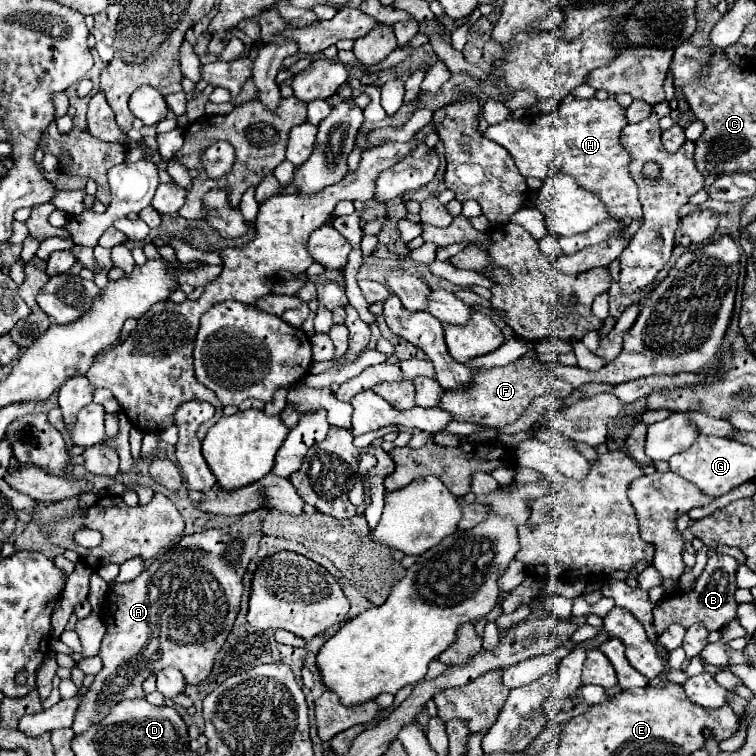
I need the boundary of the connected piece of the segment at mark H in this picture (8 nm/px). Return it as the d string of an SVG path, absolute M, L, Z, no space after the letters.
M566 96L550 114L492 124L484 136L510 152L524 178L534 176L546 180L546 174L554 172L572 174L582 188L600 192L600 200L608 206L614 220L624 220L642 214L638 188L628 174L630 154L620 144L624 124L628 124L624 108L614 98L576 100L574 96Z

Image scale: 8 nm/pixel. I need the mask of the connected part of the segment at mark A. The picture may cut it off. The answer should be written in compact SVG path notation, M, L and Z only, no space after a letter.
M266 510L248 512L228 530L214 528L182 536L176 546L152 560L136 580L112 588L104 606L106 634L100 648L104 666L78 706L72 724L74 734L98 724L114 704L126 698L144 698L142 682L168 666L178 668L192 686L210 676L214 656L240 612L242 582L248 564L258 552L260 520L264 514Z

